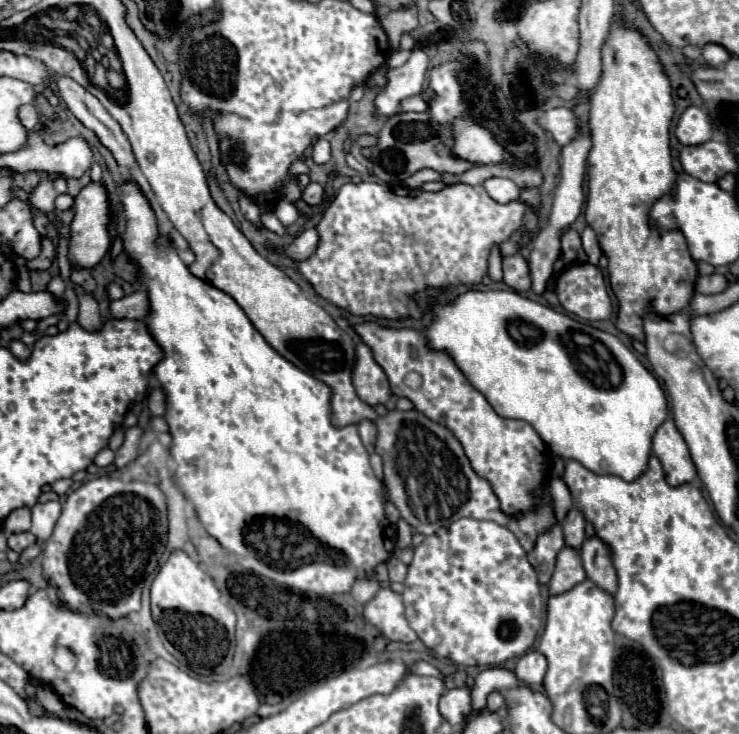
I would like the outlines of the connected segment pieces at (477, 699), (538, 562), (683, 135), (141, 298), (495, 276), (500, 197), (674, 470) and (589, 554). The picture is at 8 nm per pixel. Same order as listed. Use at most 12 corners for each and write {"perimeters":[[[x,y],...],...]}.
{"perimeters":[[[483,670],[471,690],[473,710],[485,708],[493,690],[517,686],[513,672]],[[557,520],[537,538],[529,552],[541,584],[551,580],[555,558],[563,546]],[[699,106],[685,108],[675,136],[683,146],[709,142],[711,124]],[[145,290],[111,302],[113,318],[147,320]],[[495,246],[489,256],[489,278],[501,282],[499,248]],[[487,178],[483,188],[499,204],[519,198],[511,178]],[[673,420],[653,436],[667,482],[695,480],[695,464]],[[591,536],[581,546],[587,578],[615,594],[609,546]]]}

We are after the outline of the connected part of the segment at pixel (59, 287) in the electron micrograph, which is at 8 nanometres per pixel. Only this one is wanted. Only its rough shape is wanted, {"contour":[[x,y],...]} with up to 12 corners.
{"contour":[[58,274],[47,286],[57,299],[64,298],[66,281]]}

